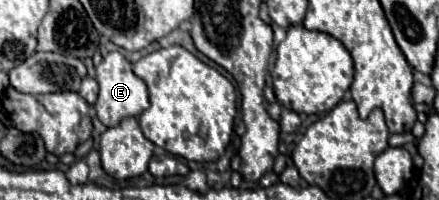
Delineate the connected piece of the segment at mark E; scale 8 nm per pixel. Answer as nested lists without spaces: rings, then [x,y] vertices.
[[[118,51],[108,53],[100,61],[100,65],[96,67],[96,81],[100,85],[100,93],[98,93],[98,101],[96,101],[94,109],[96,109],[98,119],[106,127],[114,127],[122,119],[126,119],[126,117],[138,117],[142,111],[146,111],[146,107],[150,107],[146,83],[140,77],[134,75],[130,61],[122,53],[118,53]]]

